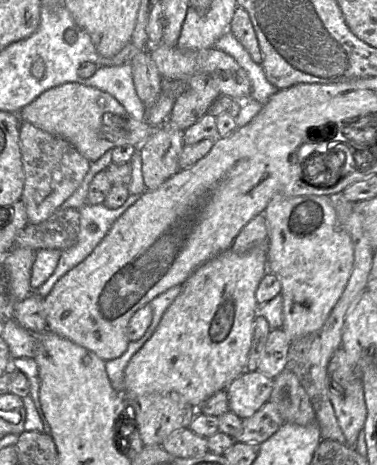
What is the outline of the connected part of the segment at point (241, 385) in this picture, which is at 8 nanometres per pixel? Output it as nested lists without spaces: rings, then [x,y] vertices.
[[[244,371],[226,388],[229,410],[239,418],[251,417],[271,395],[273,379],[259,371]]]

